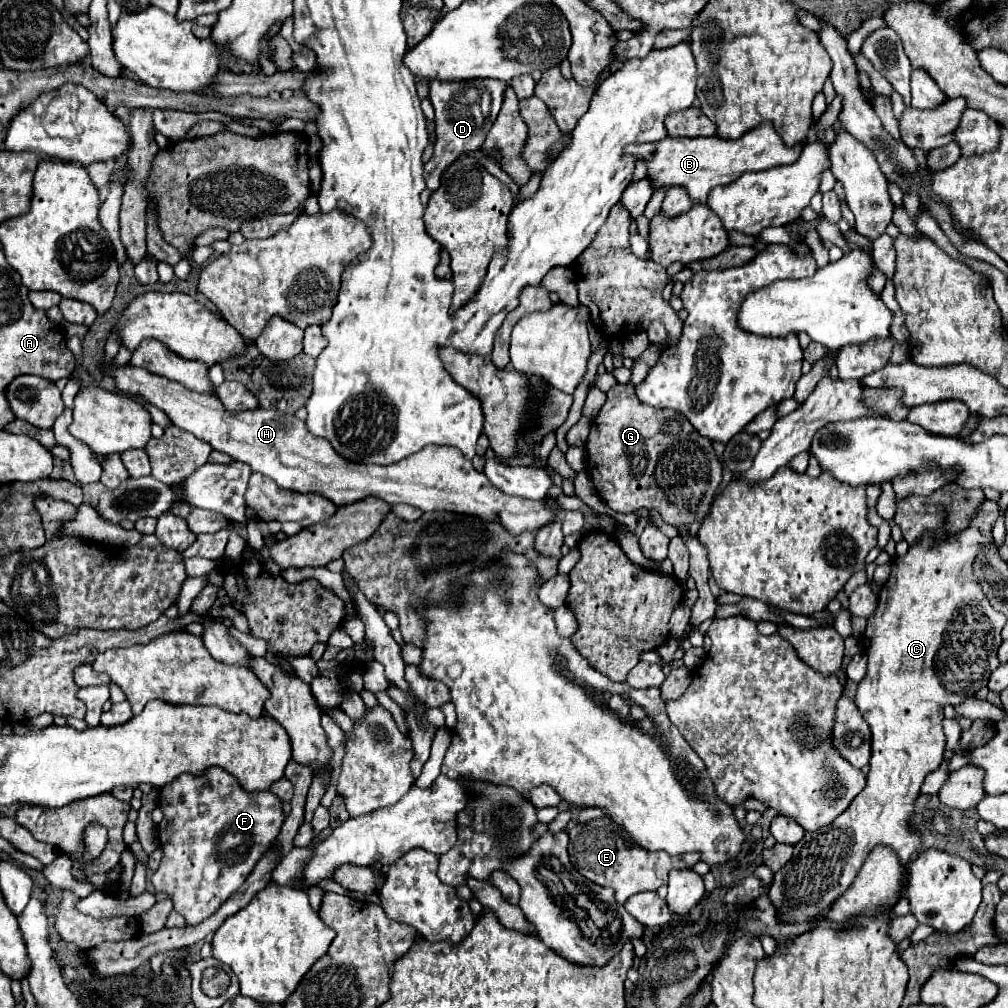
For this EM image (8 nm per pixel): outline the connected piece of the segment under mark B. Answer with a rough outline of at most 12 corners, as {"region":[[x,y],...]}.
{"region":[[771,122],[737,140],[663,138],[627,146],[653,188],[705,204],[745,172],[793,164]]}

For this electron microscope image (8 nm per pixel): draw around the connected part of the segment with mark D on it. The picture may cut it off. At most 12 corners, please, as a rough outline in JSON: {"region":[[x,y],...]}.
{"region":[[433,82],[435,154],[425,184],[439,188],[461,152],[479,150],[505,82]]}

